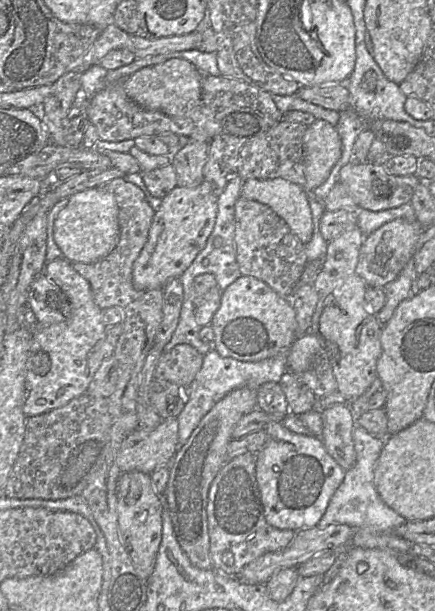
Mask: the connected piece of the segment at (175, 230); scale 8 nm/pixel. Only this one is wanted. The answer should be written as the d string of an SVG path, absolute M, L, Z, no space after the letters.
M209 182L195 188L176 186L163 199L154 215L148 239L133 263L132 282L137 290L163 288L171 279L180 278L201 252L211 235L217 217L218 197Z

